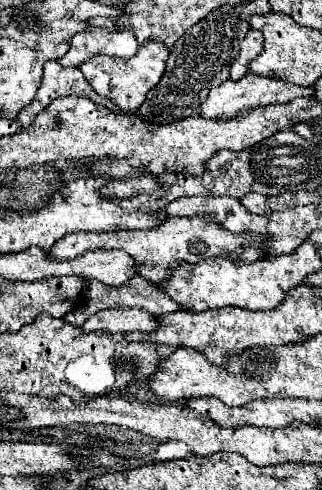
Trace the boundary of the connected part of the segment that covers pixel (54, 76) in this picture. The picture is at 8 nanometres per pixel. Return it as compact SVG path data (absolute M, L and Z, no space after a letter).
M49 61L43 67L43 79L41 85L37 89L37 95L33 99L33 103L21 111L21 115L17 117L17 121L25 127L29 125L39 111L43 111L53 99L57 97L65 97L65 95L73 95L73 97L87 97L97 105L103 105L107 109L113 109L113 113L121 113L117 111L117 107L113 107L107 99L101 99L95 95L93 87L89 87L87 79L83 77L83 73L79 69L69 69L69 67L61 67L57 61Z

